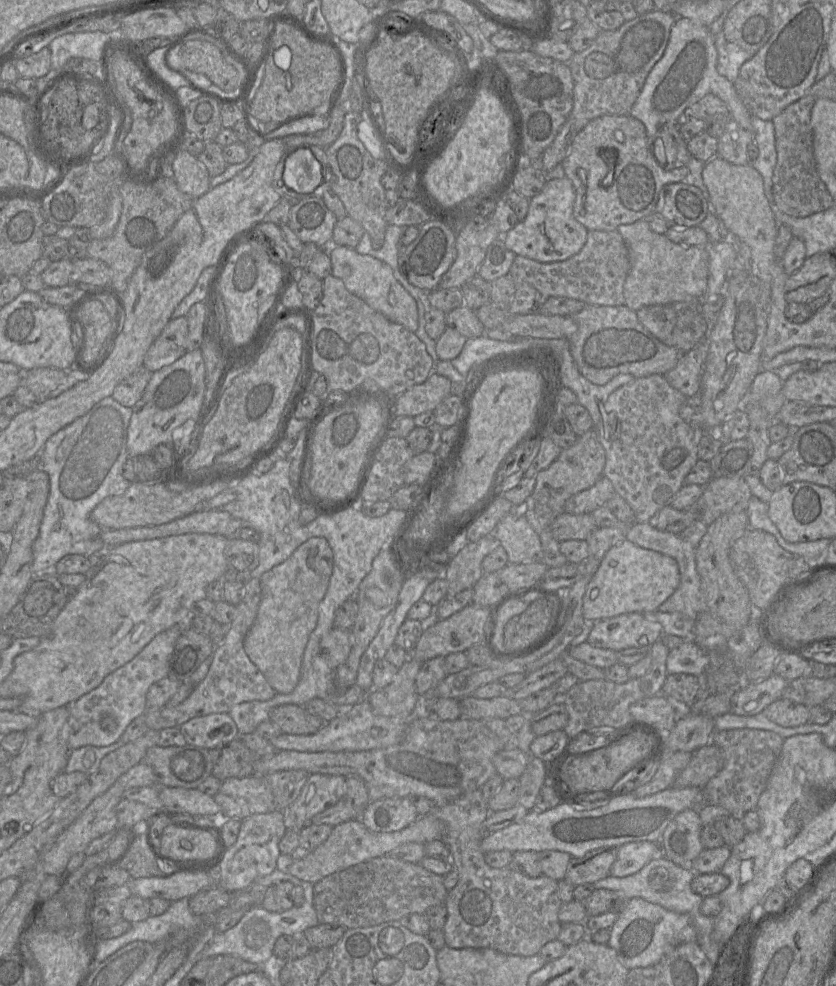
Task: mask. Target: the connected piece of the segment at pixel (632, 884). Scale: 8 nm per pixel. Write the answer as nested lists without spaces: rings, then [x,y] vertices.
[[[663,856],[652,859],[635,874],[626,877],[608,876],[594,883],[594,887],[595,890],[607,889],[622,893],[626,901],[639,897],[650,903],[660,905],[667,910],[689,915],[697,932],[696,942],[712,964],[718,958],[722,946],[718,945],[712,939],[715,917],[705,916],[701,913],[700,908],[703,897],[694,893],[691,888],[691,883],[695,875],[693,870],[682,868]]]

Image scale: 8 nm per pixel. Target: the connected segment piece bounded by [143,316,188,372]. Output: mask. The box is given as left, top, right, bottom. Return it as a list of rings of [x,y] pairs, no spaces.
[[[185,316],[170,319],[146,352],[143,366],[154,372],[175,362],[186,353],[187,334],[188,322]]]

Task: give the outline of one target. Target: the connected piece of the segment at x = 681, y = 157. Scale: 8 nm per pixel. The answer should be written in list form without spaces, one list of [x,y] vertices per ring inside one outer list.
[[[667,122],[658,129],[653,137],[652,155],[661,167],[665,163],[665,170],[686,165],[692,156],[687,149],[687,141],[679,132],[677,123]]]

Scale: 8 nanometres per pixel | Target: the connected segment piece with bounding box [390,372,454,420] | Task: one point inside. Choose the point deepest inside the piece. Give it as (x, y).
(420, 398)

